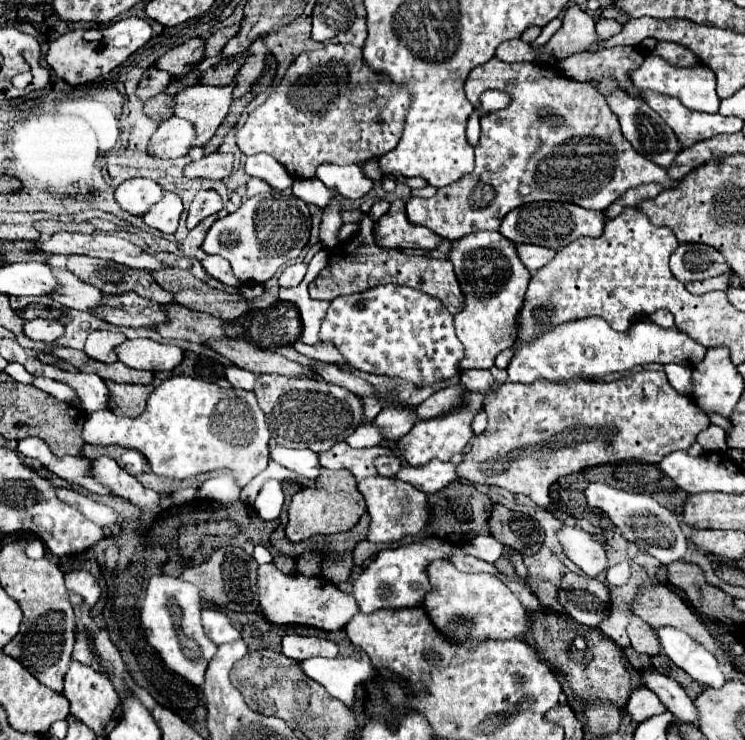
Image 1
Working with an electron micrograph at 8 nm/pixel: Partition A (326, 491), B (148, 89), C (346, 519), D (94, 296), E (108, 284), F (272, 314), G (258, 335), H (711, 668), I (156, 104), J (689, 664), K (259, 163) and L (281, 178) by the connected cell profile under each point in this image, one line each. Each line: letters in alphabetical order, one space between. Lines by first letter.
A C
B
D
E
F G
H J
I
K L

